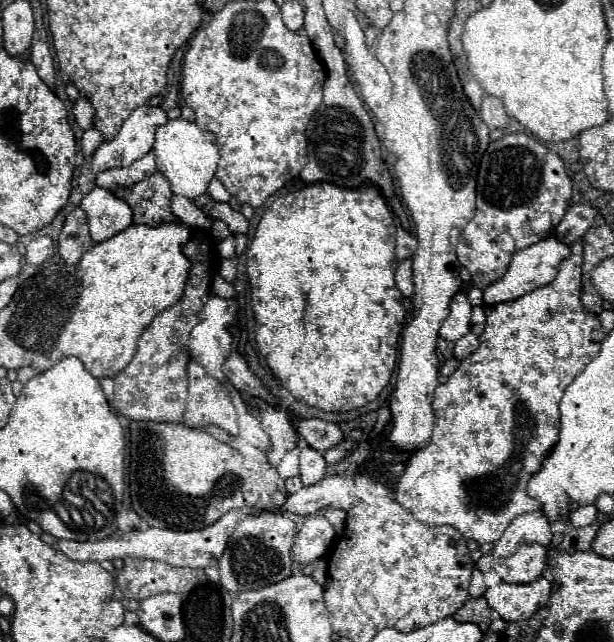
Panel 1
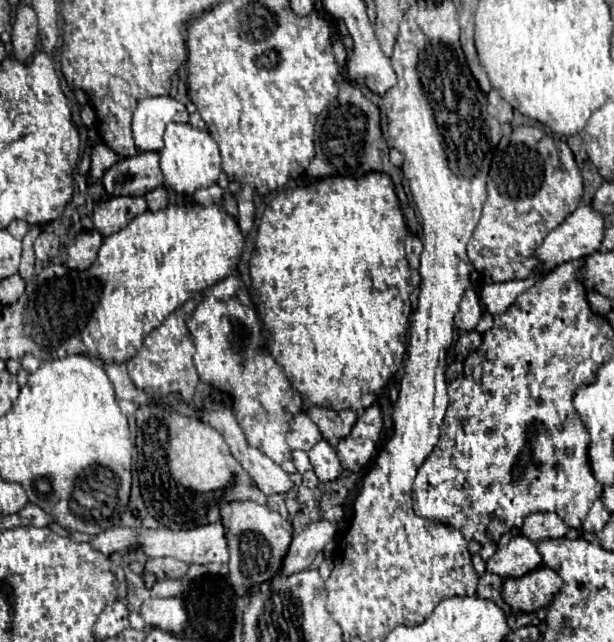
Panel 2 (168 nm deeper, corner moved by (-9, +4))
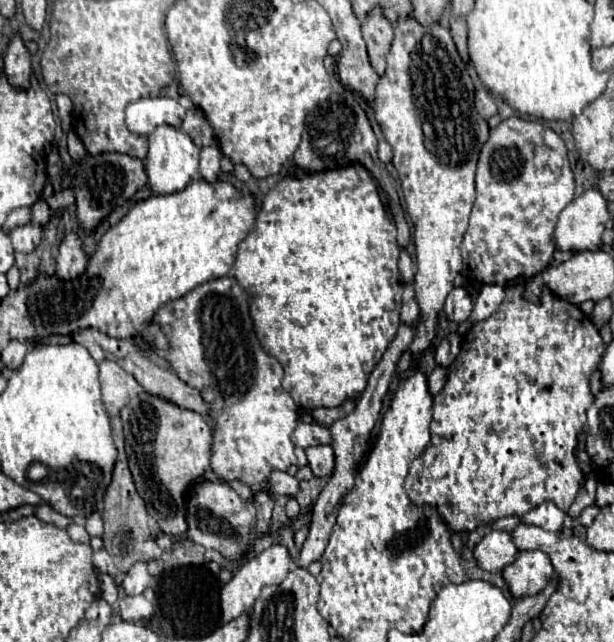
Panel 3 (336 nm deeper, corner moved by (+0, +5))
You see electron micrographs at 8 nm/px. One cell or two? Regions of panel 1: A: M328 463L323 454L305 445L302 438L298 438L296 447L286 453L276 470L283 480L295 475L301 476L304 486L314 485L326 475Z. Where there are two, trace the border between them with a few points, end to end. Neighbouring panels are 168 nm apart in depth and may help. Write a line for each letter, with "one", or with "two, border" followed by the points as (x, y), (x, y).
A: two, border (304, 444), (299, 452), (300, 475)

